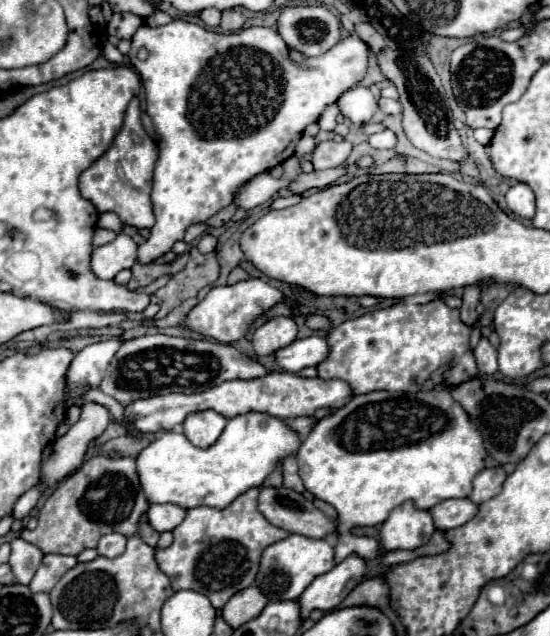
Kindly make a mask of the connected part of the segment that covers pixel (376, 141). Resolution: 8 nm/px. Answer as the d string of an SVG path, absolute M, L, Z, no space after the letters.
M384 129L380 133L374 133L370 135L368 143L374 147L374 149L392 149L396 145L396 135L390 131L390 129Z

